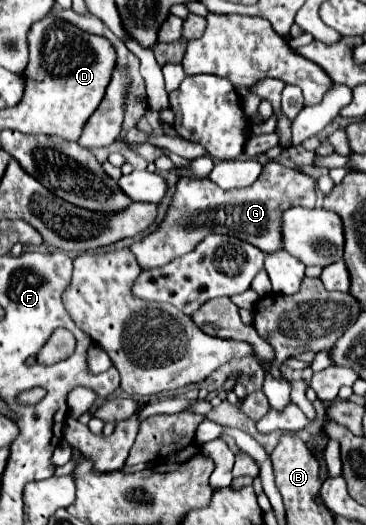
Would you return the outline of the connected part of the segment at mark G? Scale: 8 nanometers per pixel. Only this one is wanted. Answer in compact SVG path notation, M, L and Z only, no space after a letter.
M275 161L265 163L261 179L245 189L223 191L209 179L195 181L183 177L177 181L177 193L167 207L165 219L153 233L143 237L139 243L133 243L129 249L133 251L141 269L161 267L193 251L197 241L201 243L201 239L205 239L209 233L239 237L259 247L263 253L273 253L281 249L281 211L295 205L315 207L315 181Z

